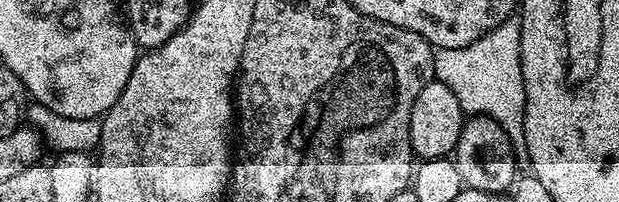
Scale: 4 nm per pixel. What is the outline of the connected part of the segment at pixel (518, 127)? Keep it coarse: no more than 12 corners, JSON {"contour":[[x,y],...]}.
{"contour":[[505,20],[467,50],[448,50],[446,88],[524,147],[520,23]]}

